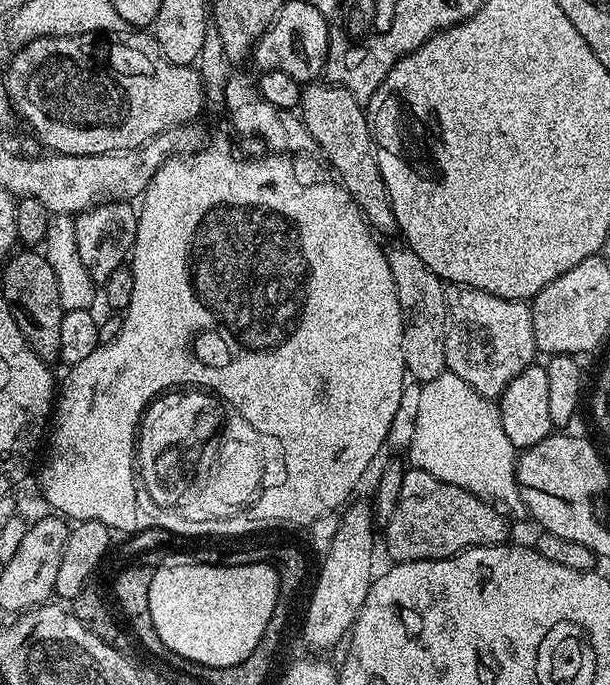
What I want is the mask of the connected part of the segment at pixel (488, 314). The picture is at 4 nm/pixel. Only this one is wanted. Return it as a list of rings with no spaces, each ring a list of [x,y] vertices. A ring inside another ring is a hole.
[[[452,286],[445,291],[445,305],[448,308],[448,333],[445,334],[445,369],[454,374],[458,374],[458,378],[462,378],[462,382],[470,382],[470,386],[474,386],[474,390],[478,390],[478,394],[489,398],[500,397],[506,390],[506,386],[510,386],[512,379],[518,374],[522,374],[522,370],[529,368],[537,359],[538,349],[536,339],[534,338],[534,322],[532,321],[531,307],[523,300],[498,298],[494,294],[488,294],[486,290],[465,288],[463,286]]]

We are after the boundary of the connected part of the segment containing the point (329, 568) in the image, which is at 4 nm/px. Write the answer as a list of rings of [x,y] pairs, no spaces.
[[[349,503],[339,519],[337,533],[328,551],[323,553],[321,560],[324,561],[320,564],[312,597],[308,600],[308,613],[304,616],[304,640],[312,648],[332,648],[351,633],[374,579],[372,551],[376,544],[378,548],[378,536],[372,527],[371,507],[367,503]]]

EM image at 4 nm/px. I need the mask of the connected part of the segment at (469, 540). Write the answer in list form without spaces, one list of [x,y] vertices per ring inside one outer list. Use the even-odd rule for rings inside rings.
[[[409,467],[402,478],[394,518],[390,518],[388,527],[383,529],[382,544],[388,547],[389,561],[392,562],[445,560],[468,548],[488,548],[492,544],[505,543],[509,539],[508,520],[503,514],[485,497],[442,482],[421,468]]]

